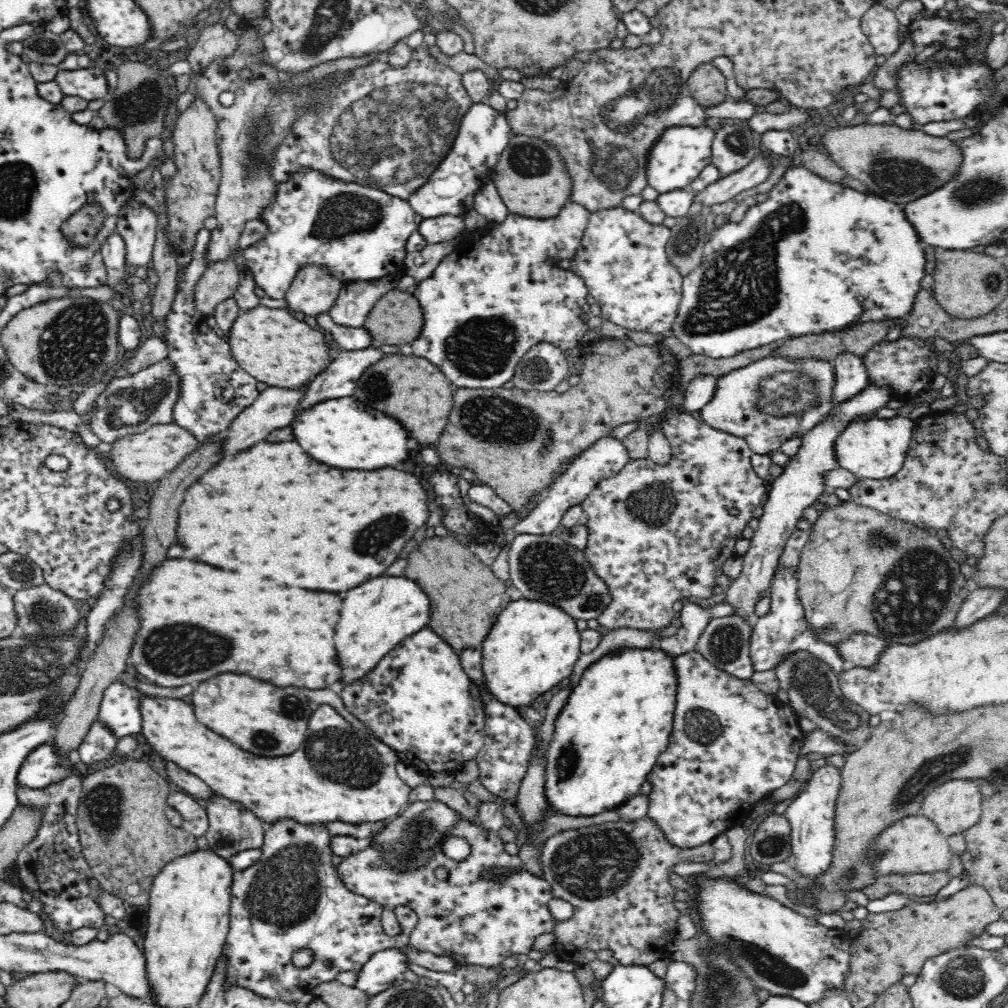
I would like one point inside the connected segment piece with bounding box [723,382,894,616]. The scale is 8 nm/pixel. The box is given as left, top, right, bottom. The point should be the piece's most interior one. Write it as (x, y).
(802, 481)

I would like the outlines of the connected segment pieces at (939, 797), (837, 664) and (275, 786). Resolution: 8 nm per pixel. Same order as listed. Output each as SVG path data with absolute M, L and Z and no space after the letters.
M977 779L950 780L946 784L942 784L940 788L934 788L932 792L928 793L920 812L924 812L924 816L933 820L940 832L948 837L963 833L980 820L983 800L984 797Z
M784 569L775 574L775 579L771 582L771 606L769 613L758 617L750 639L750 658L752 659L754 670L758 670L758 672L774 670L792 653L806 651L806 653L814 655L816 659L828 663L830 669L840 676L852 666L840 656L836 647L828 645L812 635L812 631L808 629L806 624L806 619L804 619L804 609L802 609L802 603L798 599L797 590L797 574L792 573L792 569Z
M146 696L146 700L142 700L141 713L141 731L146 738L145 742L158 752L160 758L165 762L171 760L173 764L198 776L216 795L244 805L271 826L280 821L296 821L304 825L326 825L336 821L354 825L373 823L398 816L408 802L411 789L396 773L398 754L370 733L354 727L330 705L314 707L309 718L308 738L304 741L304 748L298 748L290 756L278 758L256 756L240 750L231 740L204 728L204 724L197 720L192 706L182 700Z

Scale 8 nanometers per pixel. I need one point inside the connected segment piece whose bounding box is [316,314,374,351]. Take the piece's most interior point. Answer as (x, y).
(349, 338)

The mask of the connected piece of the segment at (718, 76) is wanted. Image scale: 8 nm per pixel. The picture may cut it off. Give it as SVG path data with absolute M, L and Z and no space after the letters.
M712 63L700 65L686 82L688 91L704 108L727 100L727 80Z

